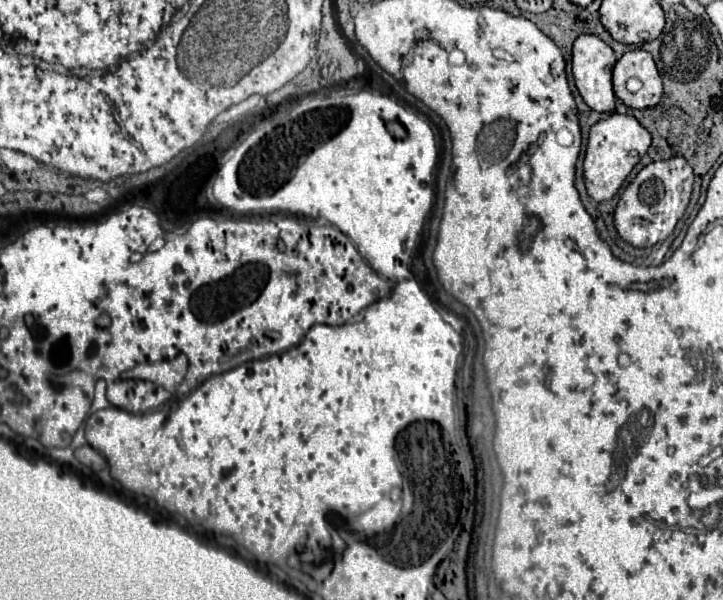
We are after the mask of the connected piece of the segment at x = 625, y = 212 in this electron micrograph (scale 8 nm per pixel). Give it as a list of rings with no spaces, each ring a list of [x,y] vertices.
[[[682,156],[664,162],[650,162],[648,166],[644,166],[626,186],[614,210],[614,228],[618,236],[636,248],[654,246],[656,242],[668,238],[690,202],[692,186],[694,172]]]

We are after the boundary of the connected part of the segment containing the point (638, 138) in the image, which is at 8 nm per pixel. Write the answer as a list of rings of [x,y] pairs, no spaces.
[[[612,114],[610,118],[604,118],[596,122],[590,128],[590,140],[584,156],[584,184],[590,198],[596,202],[610,200],[630,174],[630,170],[636,166],[636,162],[646,154],[648,146],[652,142],[650,132],[632,116],[624,114]]]

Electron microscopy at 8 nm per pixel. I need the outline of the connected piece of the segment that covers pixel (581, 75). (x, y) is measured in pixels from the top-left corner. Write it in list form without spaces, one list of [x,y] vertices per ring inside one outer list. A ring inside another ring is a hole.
[[[578,36],[572,48],[572,74],[582,100],[596,112],[612,112],[616,96],[612,90],[612,68],[616,64],[614,50],[598,36]]]

